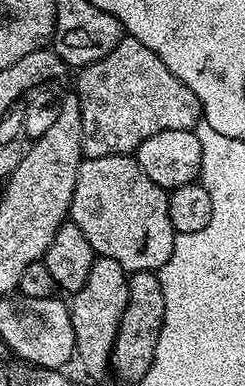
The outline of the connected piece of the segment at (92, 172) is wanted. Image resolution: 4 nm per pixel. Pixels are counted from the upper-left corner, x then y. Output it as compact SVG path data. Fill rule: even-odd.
M111 154L101 158L84 158L78 168L78 180L72 197L70 220L82 228L82 236L90 240L92 249L102 258L113 258L122 264L128 274L151 270L159 272L167 264L174 252L177 232L170 224L168 207L169 191L163 190L136 162L135 157L127 154Z

